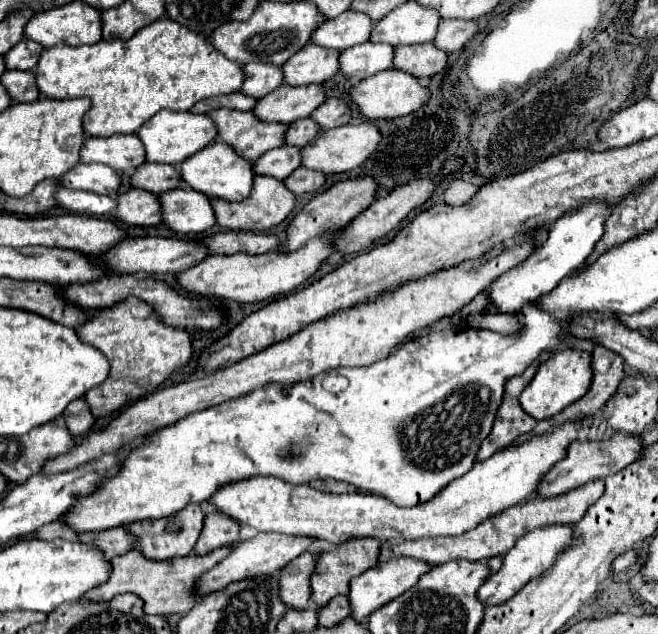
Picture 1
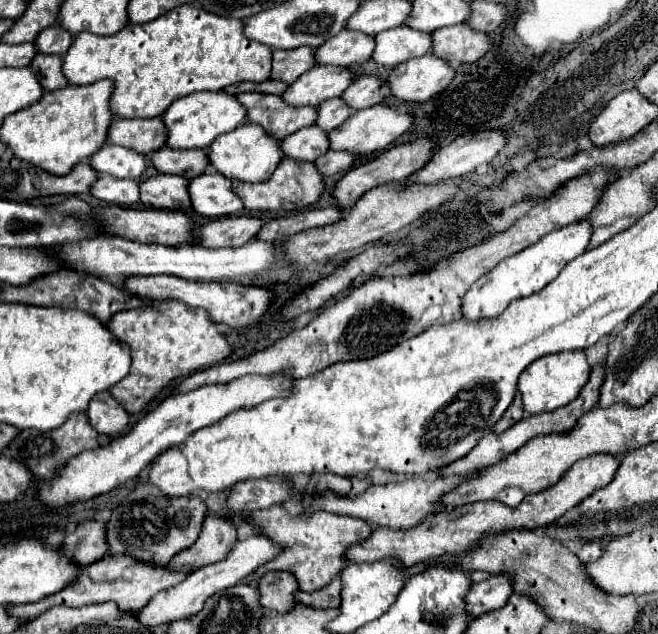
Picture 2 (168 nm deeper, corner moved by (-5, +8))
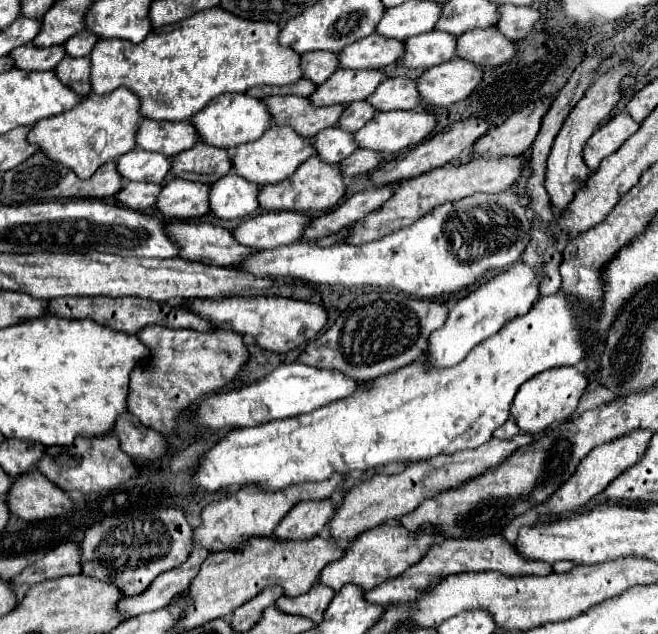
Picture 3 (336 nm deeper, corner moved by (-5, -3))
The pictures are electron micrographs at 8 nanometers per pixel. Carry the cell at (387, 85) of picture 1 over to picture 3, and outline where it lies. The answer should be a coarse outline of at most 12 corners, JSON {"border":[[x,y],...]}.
{"border":[[467,59],[427,69],[423,103],[449,107],[467,99],[483,69]]}

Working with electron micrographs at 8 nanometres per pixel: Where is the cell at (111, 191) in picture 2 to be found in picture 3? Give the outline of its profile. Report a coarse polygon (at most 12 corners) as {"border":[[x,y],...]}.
{"border":[[125,183],[115,197],[145,211],[157,203],[163,185]]}

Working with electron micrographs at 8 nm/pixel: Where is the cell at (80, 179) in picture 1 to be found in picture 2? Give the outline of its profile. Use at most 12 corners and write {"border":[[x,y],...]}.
{"border":[[103,146],[89,158],[95,172],[131,180],[145,170],[143,154]]}

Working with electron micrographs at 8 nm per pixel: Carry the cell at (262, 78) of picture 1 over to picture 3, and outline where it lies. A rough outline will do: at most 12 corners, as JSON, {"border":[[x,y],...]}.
{"border":[[331,51],[301,55],[305,79],[325,83],[339,69]]}

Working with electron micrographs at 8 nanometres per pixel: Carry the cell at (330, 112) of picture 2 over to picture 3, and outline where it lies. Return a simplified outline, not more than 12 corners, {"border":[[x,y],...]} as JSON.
{"border":[[367,101],[347,105],[337,125],[359,131],[377,115]]}

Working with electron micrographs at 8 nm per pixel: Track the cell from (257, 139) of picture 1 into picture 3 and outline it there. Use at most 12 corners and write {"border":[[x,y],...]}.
{"border":[[309,97],[263,99],[277,125],[303,137],[333,127],[347,105],[317,107]]}

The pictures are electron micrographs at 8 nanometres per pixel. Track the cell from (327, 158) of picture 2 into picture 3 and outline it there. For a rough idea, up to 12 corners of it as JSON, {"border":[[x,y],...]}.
{"border":[[359,149],[343,159],[345,177],[375,171],[385,157]]}

